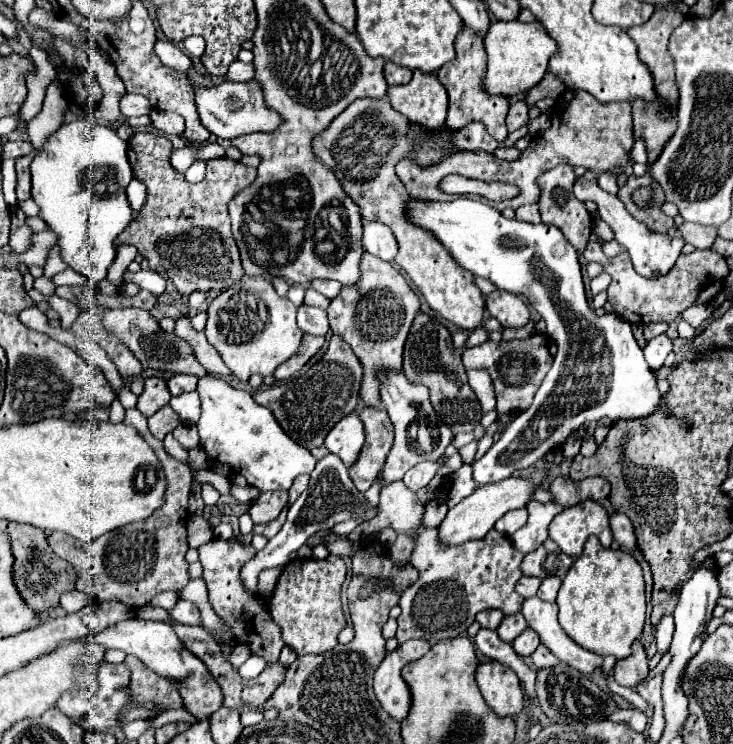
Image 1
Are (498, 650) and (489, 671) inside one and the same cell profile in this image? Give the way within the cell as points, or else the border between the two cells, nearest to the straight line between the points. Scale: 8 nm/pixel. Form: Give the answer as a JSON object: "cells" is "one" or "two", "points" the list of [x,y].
{"cells":"two","points":[[492,660],[507,664],[516,672],[523,685],[526,701]]}

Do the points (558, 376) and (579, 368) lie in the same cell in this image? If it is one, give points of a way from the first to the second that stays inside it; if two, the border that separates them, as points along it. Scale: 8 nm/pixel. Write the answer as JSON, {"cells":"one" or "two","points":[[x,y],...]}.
{"cells":"one","points":[[568,370]]}

